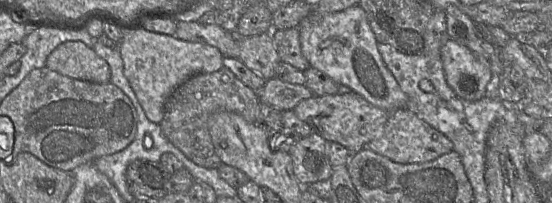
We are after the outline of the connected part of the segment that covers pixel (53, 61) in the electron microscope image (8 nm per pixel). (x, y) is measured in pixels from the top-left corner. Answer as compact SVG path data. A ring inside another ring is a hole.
M66 41L47 57L46 67L70 78L94 83L109 83L107 61L82 41Z

